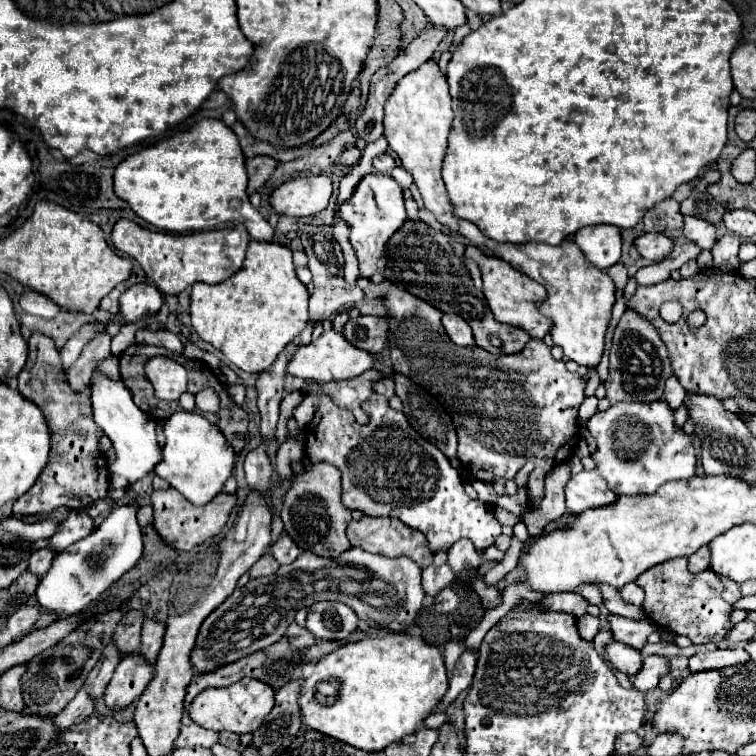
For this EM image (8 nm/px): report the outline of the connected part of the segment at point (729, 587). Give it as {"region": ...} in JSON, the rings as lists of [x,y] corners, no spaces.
{"region":[[[720,577],[722,581],[724,581],[724,599],[730,603],[730,605],[734,605],[742,595],[740,595],[740,589],[738,589],[738,585],[732,581],[728,581],[726,577]]]}

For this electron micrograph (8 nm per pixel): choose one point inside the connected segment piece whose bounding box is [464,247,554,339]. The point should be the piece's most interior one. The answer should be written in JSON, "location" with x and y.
{"location":[515,299]}

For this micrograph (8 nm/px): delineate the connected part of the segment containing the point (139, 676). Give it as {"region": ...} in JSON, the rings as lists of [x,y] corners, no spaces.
{"region":[[[132,655],[124,657],[124,661],[118,663],[114,677],[110,679],[104,695],[104,703],[108,709],[118,711],[130,707],[134,701],[140,699],[148,683],[152,681],[152,665],[144,661],[144,657]]]}

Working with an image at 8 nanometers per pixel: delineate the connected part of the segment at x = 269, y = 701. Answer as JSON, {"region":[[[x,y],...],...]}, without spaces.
{"region":[[[242,679],[230,687],[210,687],[204,689],[202,693],[196,695],[196,699],[188,705],[188,717],[212,731],[232,731],[236,735],[252,733],[258,729],[268,715],[268,711],[274,705],[274,689],[270,685],[264,685],[262,681],[256,679]]]}

